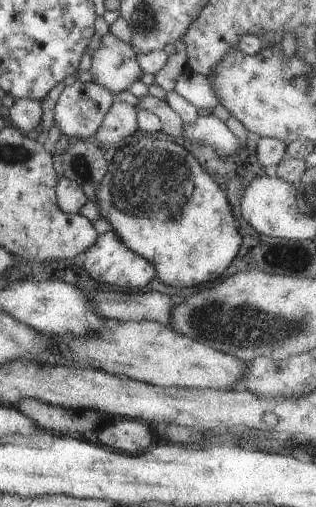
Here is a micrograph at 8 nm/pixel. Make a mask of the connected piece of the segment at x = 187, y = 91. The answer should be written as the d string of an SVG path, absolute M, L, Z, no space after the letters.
M193 73L191 77L187 75L178 85L177 93L197 108L212 110L218 103L221 103L210 79L202 74Z

